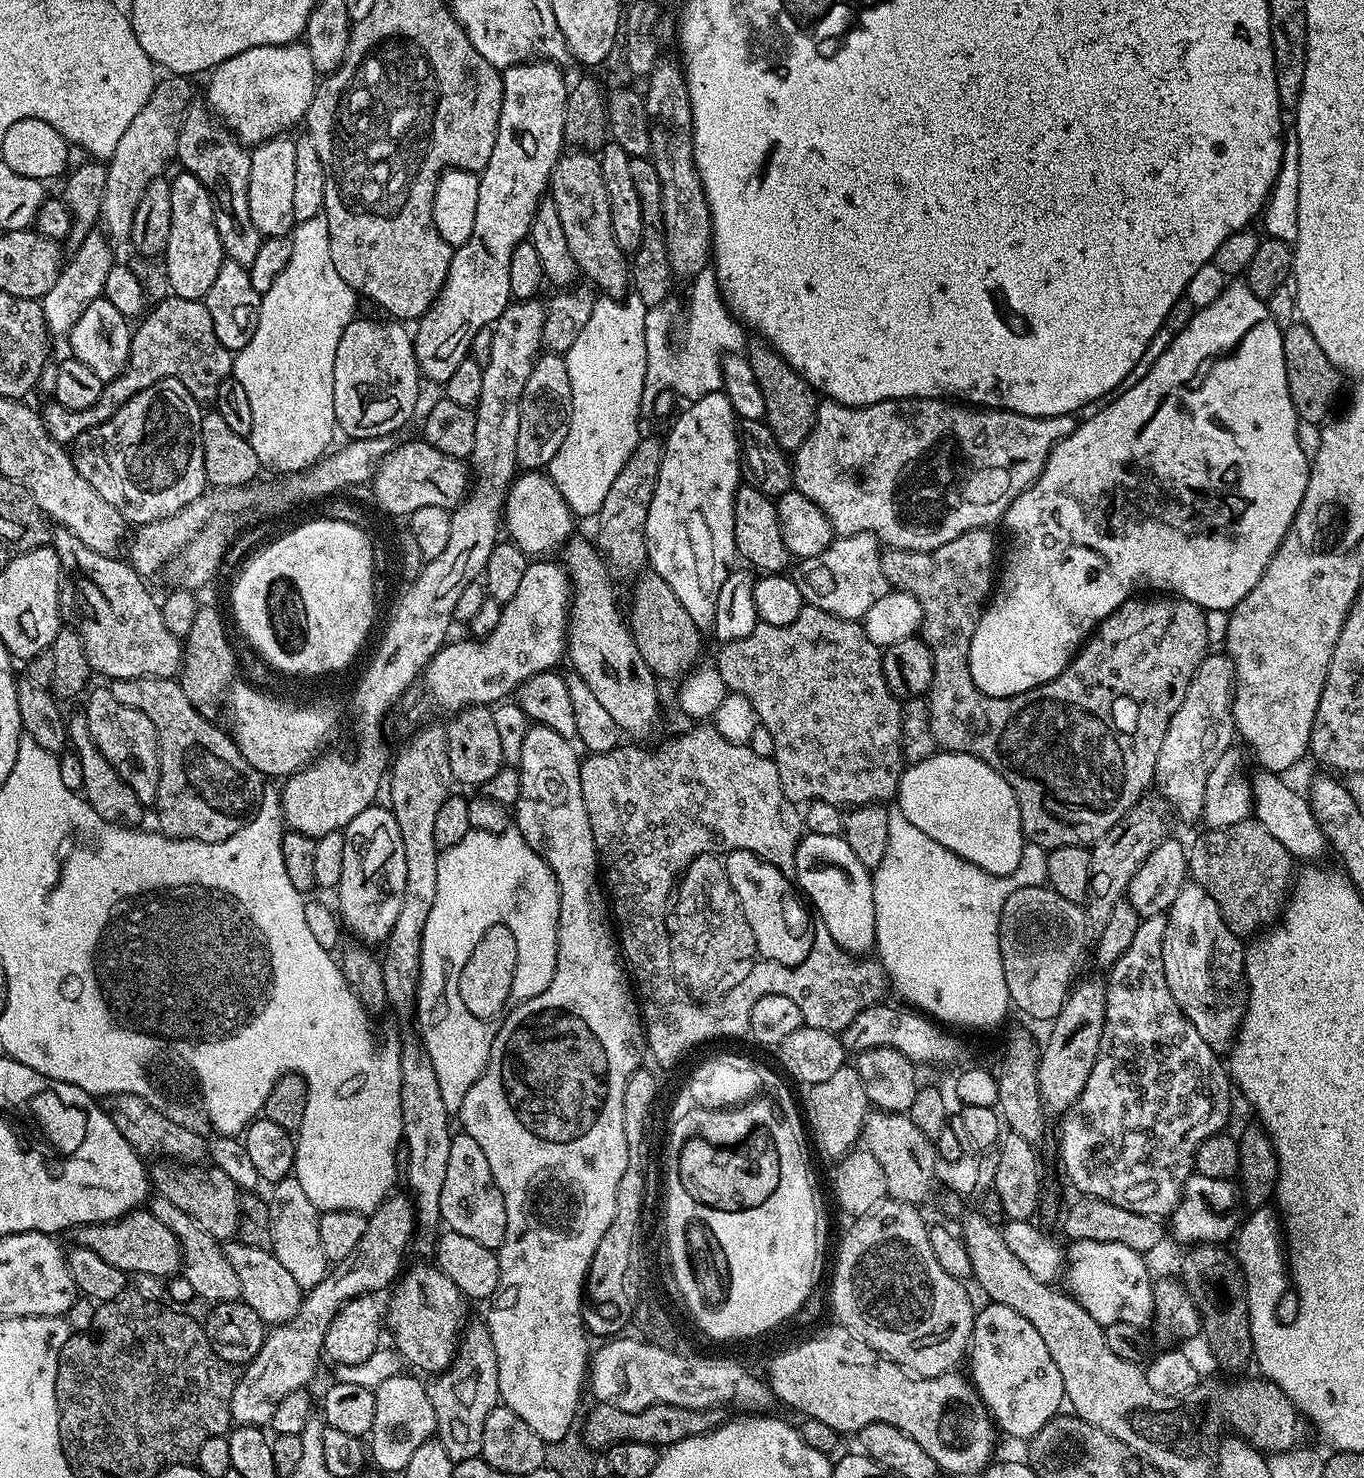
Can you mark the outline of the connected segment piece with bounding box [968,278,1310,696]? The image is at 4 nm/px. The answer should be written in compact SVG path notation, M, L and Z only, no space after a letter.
M1240 278L1225 283L1222 294L1218 294L1210 306L1197 308L1191 314L1193 316L1189 318L1188 325L1169 342L1168 349L1149 366L1148 373L1137 384L1129 383L1123 391L1100 406L1105 408L1097 407L1097 412L1089 420L1081 419L1069 436L1059 440L1052 447L1052 453L1046 458L1044 469L1035 482L1018 494L1018 498L1014 498L1011 506L1004 511L1002 525L1008 531L1008 553L1005 556L1003 553L994 591L980 613L980 621L970 642L970 678L974 678L974 686L978 686L982 694L1017 696L1060 676L1096 627L1114 609L1124 605L1125 600L1135 593L1132 592L1135 588L1144 588L1149 584L1160 591L1157 593L1189 600L1209 613L1227 613L1232 610L1227 608L1242 603L1247 596L1249 599L1255 593L1270 558L1274 558L1306 494L1310 467L1309 453L1304 453L1300 445L1302 428L1290 398L1290 386L1287 385L1286 361L1283 358L1284 334L1271 317L1267 303L1260 300L1258 294L1254 294L1254 290L1250 290L1250 286Z

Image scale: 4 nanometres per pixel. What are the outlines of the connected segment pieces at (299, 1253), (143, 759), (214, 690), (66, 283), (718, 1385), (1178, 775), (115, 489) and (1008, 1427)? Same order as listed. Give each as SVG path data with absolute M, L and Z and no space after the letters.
M295 1178L280 1180L271 1185L272 1196L267 1197L270 1210L270 1238L272 1239L271 1252L276 1255L278 1262L302 1290L318 1286L322 1278L330 1271L330 1262L322 1250L322 1237L318 1235L320 1212L306 1198L302 1186Z
M111 687L94 688L87 693L88 701L82 704L82 710L86 714L86 722L90 722L90 734L94 734L98 750L102 750L106 762L118 770L122 782L126 782L126 786L138 794L143 804L155 805L160 781L160 751L154 722L142 714L142 710L130 710L130 706L122 706L122 702L114 698Z
M197 607L194 614L194 623L190 626L188 635L182 640L182 663L178 673L178 683L186 694L186 698L192 703L193 708L201 716L215 717L215 712L222 708L222 701L226 693L234 683L236 672L236 656L232 653L232 644L228 641L228 632L224 629L224 620L212 608Z
M94 230L88 235L86 242L82 242L82 246L78 246L71 253L72 256L60 270L58 282L54 282L54 286L50 286L50 290L42 298L44 321L53 337L67 337L68 333L72 331L74 322L82 314L82 310L90 302L103 297L106 278L110 275L114 263L112 249L114 249L113 245L104 232Z
M609 1339L600 1349L590 1356L590 1384L592 1392L601 1404L618 1406L618 1410L640 1412L651 1404L669 1404L670 1406L686 1406L687 1408L719 1408L733 1404L736 1408L744 1408L745 1413L764 1414L774 1404L771 1388L763 1379L760 1380L752 1372L747 1372L736 1360L727 1360L724 1356L684 1356L683 1351L671 1352L644 1340Z
M1205 655L1204 661L1190 678L1190 686L1186 686L1186 698L1182 698L1182 706L1178 706L1174 718L1170 718L1166 738L1162 738L1162 750L1158 750L1155 791L1160 791L1157 793L1165 805L1184 820L1201 819L1202 798L1206 798L1206 778L1210 778L1214 762L1218 762L1218 758L1222 758L1222 754L1233 747L1238 736L1232 717L1236 671L1228 655L1212 655Z
M159 380L154 382L154 386L134 394L134 398L130 398L130 402L126 402L126 406L122 406L118 410L118 414L114 414L106 422L102 422L98 426L78 434L78 438L73 440L70 445L70 455L78 474L82 474L82 478L86 478L86 482L90 482L90 486L94 486L94 490L98 490L98 494L102 499L110 502L110 506L114 506L114 510L118 510L118 514L122 514L129 525L139 526L150 522L158 522L162 518L170 518L170 514L178 514L178 510L182 510L182 506L194 502L194 498L205 495L208 479L206 478L204 459L202 458L201 415L201 405L192 397L190 390L186 390L186 386L182 386L182 382Z
M991 1302L985 1305L977 1311L972 1327L970 1380L995 1427L1003 1435L1005 1432L1027 1441L1061 1411L1060 1403L1063 1405L1066 1400L1062 1374L1058 1374L1058 1366L1054 1366L1054 1358L1050 1358L1050 1350L1046 1350L1046 1342L1042 1342L1038 1330L1018 1310Z

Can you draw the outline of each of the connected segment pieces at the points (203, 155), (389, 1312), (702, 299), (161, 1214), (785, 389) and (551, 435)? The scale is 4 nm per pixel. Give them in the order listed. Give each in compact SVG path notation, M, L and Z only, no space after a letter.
M196 102L188 109L180 127L176 160L183 171L192 172L194 178L198 178L202 186L206 186L212 199L214 222L225 257L250 266L254 258L258 258L262 237L258 226L254 226L254 222L250 219L248 183L252 157L249 149L236 139L231 130L224 127L203 103Z
M428 1262L414 1265L408 1273L405 1271L391 1292L392 1301L386 1304L386 1328L392 1331L392 1344L405 1365L413 1364L421 1368L416 1369L421 1373L431 1374L448 1369L456 1356L465 1323L466 1300L458 1286L454 1286L454 1282L450 1282L450 1278L446 1278L444 1271L435 1263Z
M707 266L690 280L690 286L688 317L684 320L684 333L677 348L672 345L672 316L667 307L649 308L646 314L646 382L642 390L641 413L651 413L654 398L667 388L671 388L677 397L684 399L685 396L688 402L721 391L725 356L739 353L745 347L745 329L725 302L715 271Z
M159 1194L153 1195L150 1200L150 1210L162 1226L167 1226L178 1238L180 1243L180 1255L182 1257L182 1276L190 1282L192 1287L192 1296L198 1298L201 1296L204 1300L209 1300L209 1305L230 1303L240 1300L240 1287L238 1286L238 1274L234 1274L234 1268L230 1266L228 1255L222 1247L221 1241L206 1234L190 1214L178 1210L170 1198Z
M763 342L755 343L747 345L746 355L750 370L754 370L754 378L758 378L758 390L762 390L762 398L766 402L763 421L774 434L778 446L785 453L795 453L816 421L818 393L771 346Z
M545 351L537 356L536 364L530 370L530 382L526 382L522 402L520 403L520 425L518 426L518 454L517 465L524 470L544 470L558 454L558 446L566 438L568 419L572 416L572 391L570 390L570 374L564 361L564 356Z

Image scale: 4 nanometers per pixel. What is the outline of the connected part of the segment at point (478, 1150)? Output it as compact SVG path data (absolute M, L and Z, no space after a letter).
M462 1130L457 1131L450 1142L450 1158L446 1161L446 1178L442 1182L440 1218L447 1231L474 1238L474 1242L482 1242L487 1248L499 1249L504 1241L506 1206L502 1190L498 1190L494 1174L490 1174L490 1162L486 1162L482 1146Z

